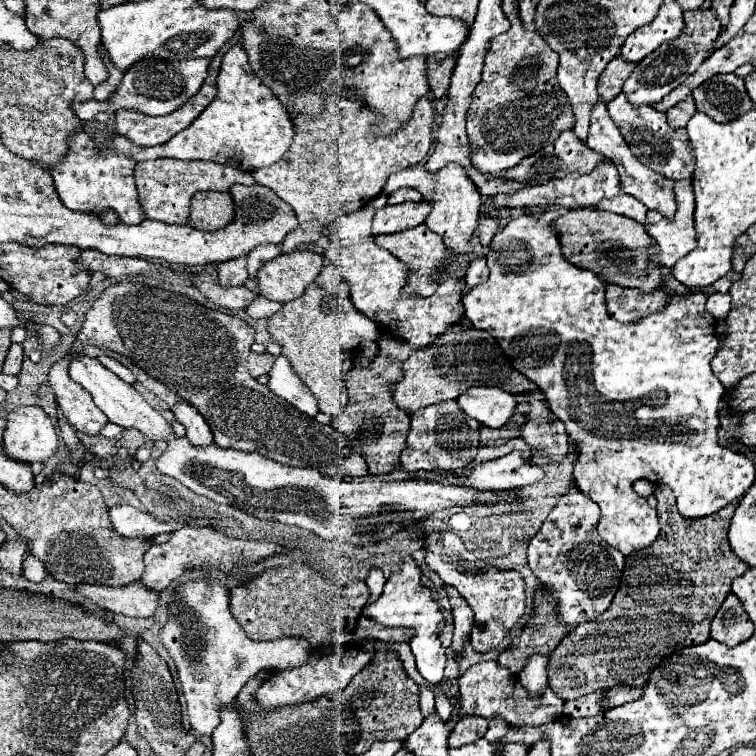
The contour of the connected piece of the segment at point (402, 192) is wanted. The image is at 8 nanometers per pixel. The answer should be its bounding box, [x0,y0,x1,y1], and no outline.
[388,187,422,205]

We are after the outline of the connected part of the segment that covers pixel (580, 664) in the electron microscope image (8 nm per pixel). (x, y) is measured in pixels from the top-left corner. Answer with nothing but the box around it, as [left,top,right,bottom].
[548,485,750,701]

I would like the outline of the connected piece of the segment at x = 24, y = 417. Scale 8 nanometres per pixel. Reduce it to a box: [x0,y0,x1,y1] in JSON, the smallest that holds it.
[4,405,58,463]

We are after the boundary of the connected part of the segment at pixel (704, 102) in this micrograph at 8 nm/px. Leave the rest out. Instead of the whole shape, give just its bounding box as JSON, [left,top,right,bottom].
[692,73,754,121]

